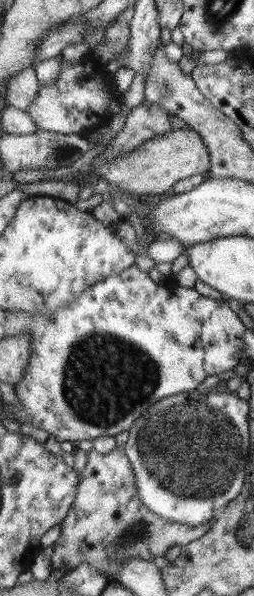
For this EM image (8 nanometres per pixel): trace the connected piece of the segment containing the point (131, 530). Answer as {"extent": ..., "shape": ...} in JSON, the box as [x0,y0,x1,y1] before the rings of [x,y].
{"extent":[51,447,214,580],"shape":[[[114,447],[112,452],[102,454],[94,449],[88,451],[87,464],[79,476],[79,486],[72,508],[68,516],[61,522],[60,538],[53,544],[54,552],[51,556],[51,570],[67,569],[71,573],[74,568],[87,562],[95,566],[100,572],[109,576],[109,580],[117,578],[120,567],[129,558],[141,558],[153,561],[156,556],[165,556],[166,551],[172,546],[190,544],[193,540],[202,538],[209,531],[214,519],[198,526],[190,526],[179,522],[164,520],[154,514],[140,499],[136,490],[136,474],[134,474],[125,450]]]}

